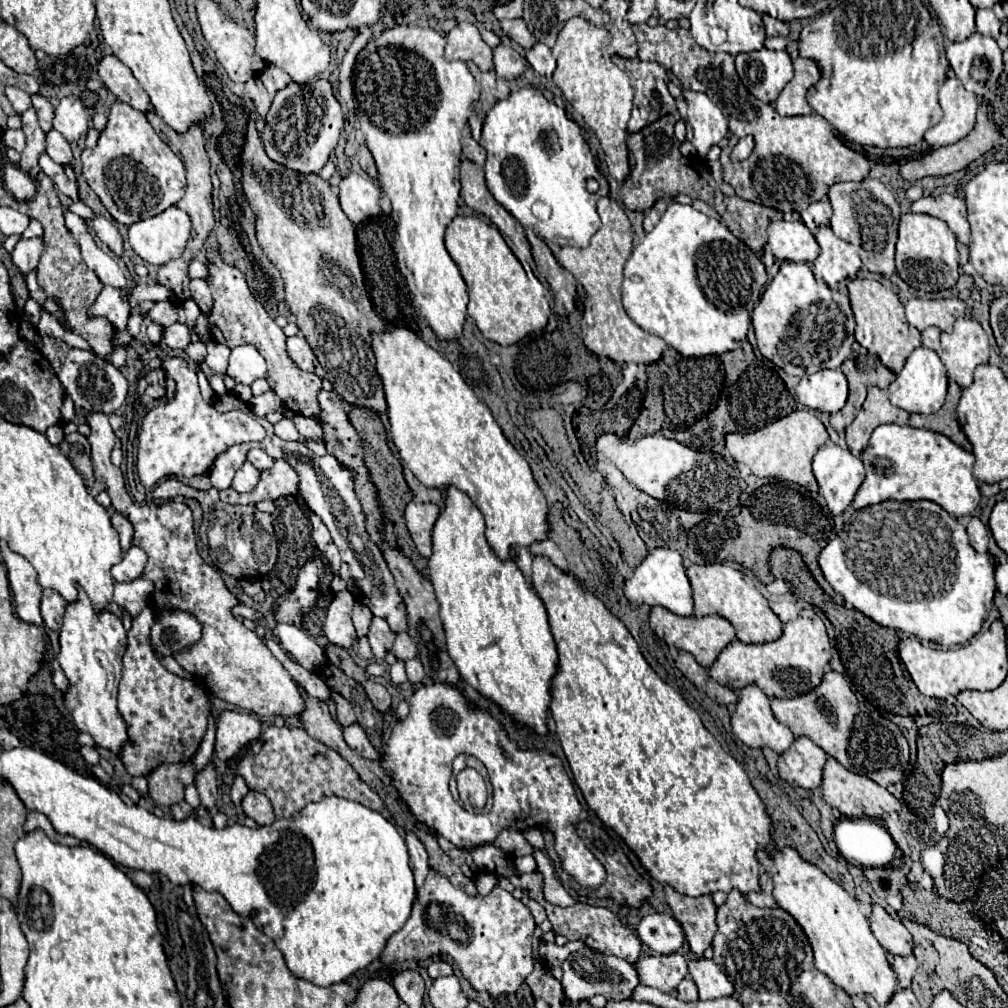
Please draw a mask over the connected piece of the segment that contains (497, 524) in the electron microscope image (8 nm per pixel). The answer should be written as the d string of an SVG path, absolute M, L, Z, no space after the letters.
M392 326L386 332L372 332L372 350L376 356L376 372L384 384L390 438L412 474L430 488L444 490L448 486L456 486L466 492L484 514L488 544L502 560L508 556L516 558L516 550L520 546L528 548L532 542L548 538L548 504L528 462L506 440L488 406L476 398L474 390L462 380L454 366L406 326Z

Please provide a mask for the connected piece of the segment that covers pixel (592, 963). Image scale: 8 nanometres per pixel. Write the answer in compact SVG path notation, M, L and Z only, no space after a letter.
M582 948L578 952L572 952L564 960L562 970L564 970L562 992L572 1004L588 1000L594 994L602 994L608 1002L628 1000L632 998L632 992L638 986L638 974L632 964L628 964L626 960L620 960L618 956L600 956L600 952L592 952L592 948Z

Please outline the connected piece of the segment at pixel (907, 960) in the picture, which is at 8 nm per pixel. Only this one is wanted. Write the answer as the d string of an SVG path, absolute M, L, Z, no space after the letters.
M886 952L886 956L888 956L888 964L892 964L892 970L898 976L900 988L910 988L912 976L916 972L916 958L914 956L896 956L892 952Z

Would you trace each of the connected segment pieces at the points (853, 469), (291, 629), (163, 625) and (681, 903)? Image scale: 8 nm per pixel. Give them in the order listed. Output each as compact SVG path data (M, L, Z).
M826 442L814 456L814 476L832 514L842 514L864 482L864 464L848 450Z
M276 624L272 634L280 646L306 670L318 670L326 664L324 650L302 628L292 624Z
M182 610L158 612L150 634L152 646L160 656L172 656L174 652L180 652L186 646L198 642L200 636L202 624Z
M664 886L666 902L674 912L674 918L684 928L690 950L702 958L704 950L710 946L716 934L716 906L712 896L684 896L672 886Z

